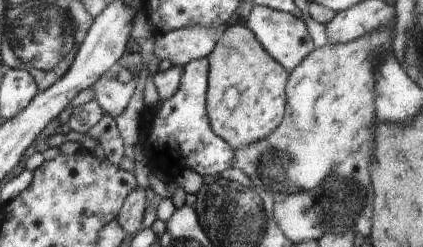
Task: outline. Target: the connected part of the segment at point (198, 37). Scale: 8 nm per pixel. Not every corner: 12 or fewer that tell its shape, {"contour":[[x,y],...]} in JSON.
{"contour":[[216,28],[156,34],[153,57],[183,68],[208,57]]}

